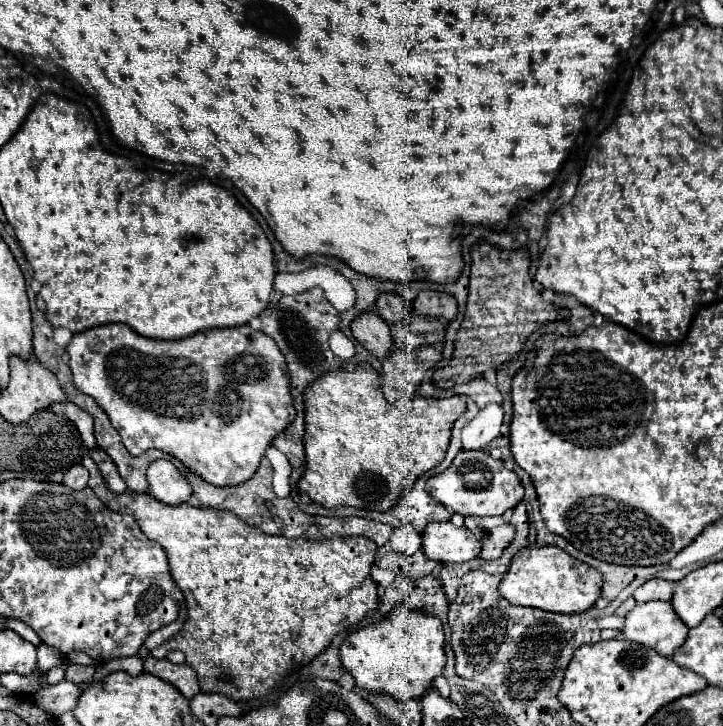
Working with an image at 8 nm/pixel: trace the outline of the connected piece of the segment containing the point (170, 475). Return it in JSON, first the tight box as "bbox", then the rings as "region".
{"bbox":[146,459,192,505],"region":[[[156,459],[148,467],[146,475],[150,483],[150,493],[166,505],[182,505],[192,497],[188,479],[168,459]]]}

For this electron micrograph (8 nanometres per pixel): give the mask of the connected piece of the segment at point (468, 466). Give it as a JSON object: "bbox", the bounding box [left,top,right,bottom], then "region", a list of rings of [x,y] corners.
{"bbox":[426,449,524,515],"region":[[[462,449],[446,471],[426,481],[426,491],[438,503],[450,507],[454,513],[460,515],[504,515],[508,509],[514,509],[516,503],[524,497],[520,477],[514,471],[506,469],[502,461],[490,457],[490,453],[484,449]]]}

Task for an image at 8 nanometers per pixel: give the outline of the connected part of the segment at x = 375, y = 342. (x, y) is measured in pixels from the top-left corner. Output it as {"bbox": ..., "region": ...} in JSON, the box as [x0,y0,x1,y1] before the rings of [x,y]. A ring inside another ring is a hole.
{"bbox":[350,309,392,357],"region":[[[372,309],[362,311],[350,325],[354,339],[366,347],[370,353],[374,353],[376,357],[386,357],[390,353],[392,347],[392,337],[390,337],[390,327],[386,321],[382,321],[382,317],[378,317],[378,313],[374,313]]]}

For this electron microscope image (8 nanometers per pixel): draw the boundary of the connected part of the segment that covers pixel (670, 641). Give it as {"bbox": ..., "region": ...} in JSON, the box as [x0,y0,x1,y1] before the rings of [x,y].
{"bbox":[622,601,688,657],"region":[[[666,601],[638,603],[626,617],[622,637],[654,649],[656,653],[670,657],[678,649],[688,633],[674,609]]]}

